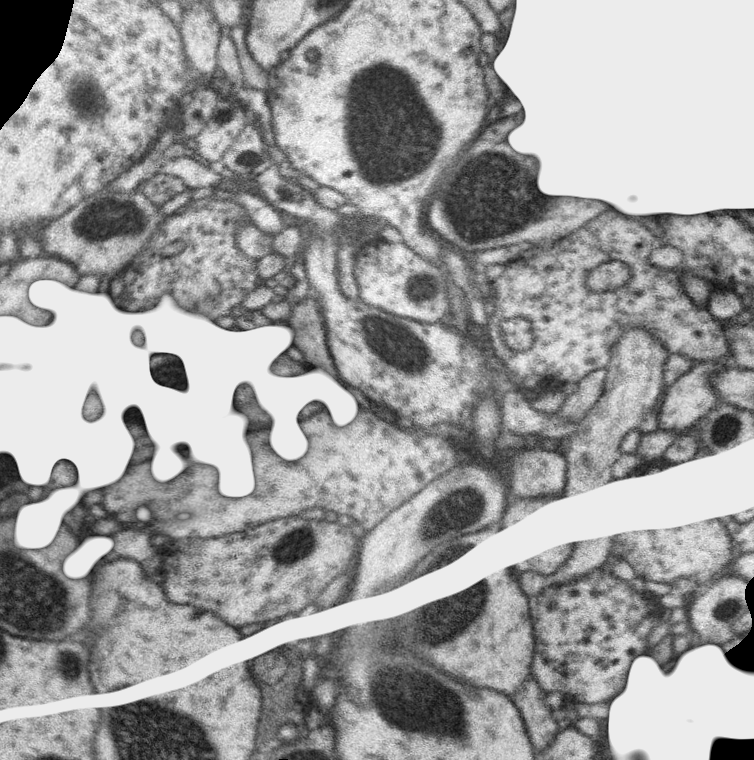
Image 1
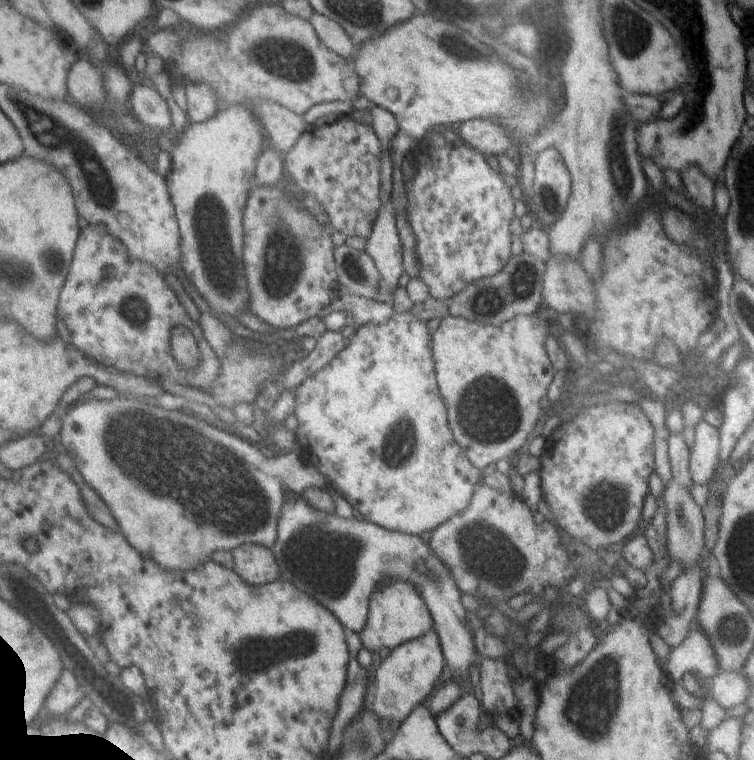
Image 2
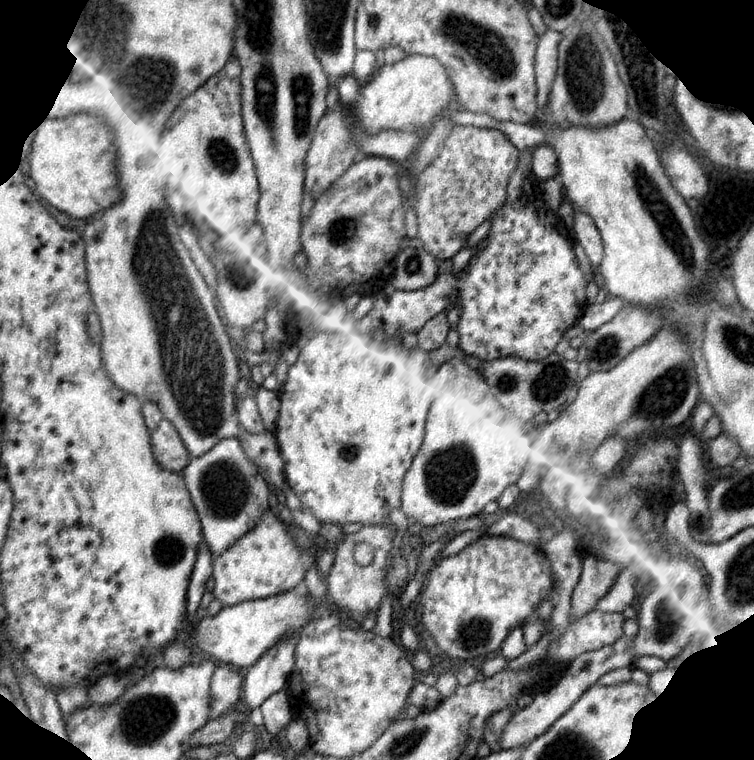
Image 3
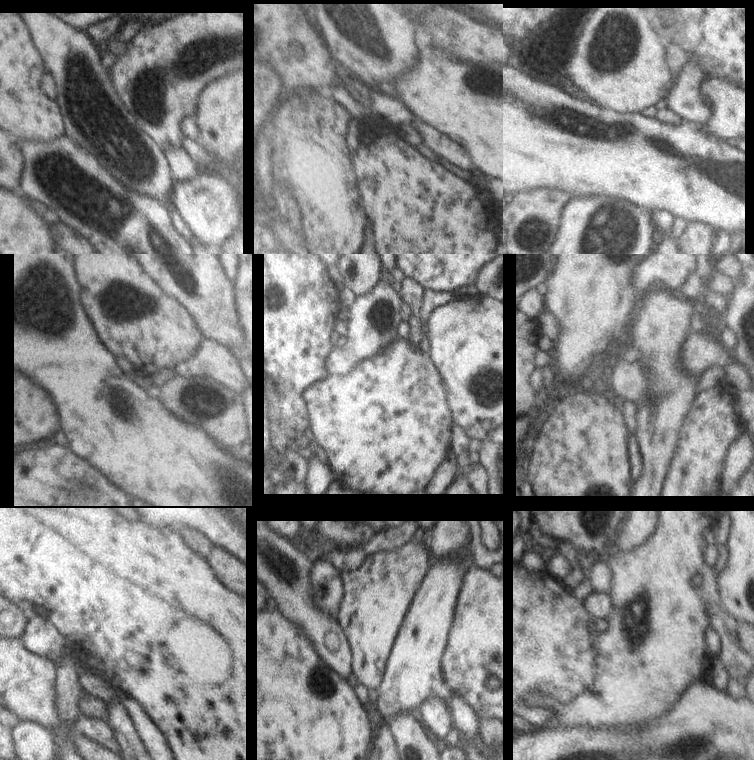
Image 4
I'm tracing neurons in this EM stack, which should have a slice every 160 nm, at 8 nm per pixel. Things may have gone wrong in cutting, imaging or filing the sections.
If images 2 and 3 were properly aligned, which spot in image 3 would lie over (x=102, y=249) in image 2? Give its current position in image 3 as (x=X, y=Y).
(x=237, y=102)

